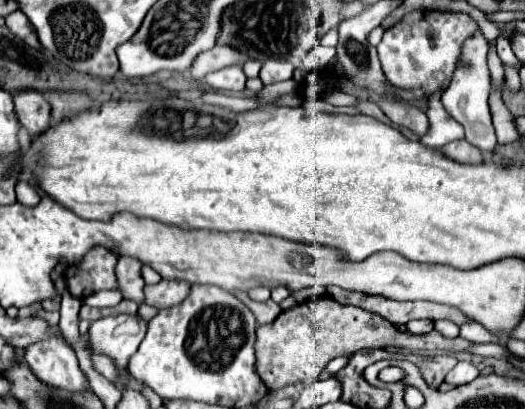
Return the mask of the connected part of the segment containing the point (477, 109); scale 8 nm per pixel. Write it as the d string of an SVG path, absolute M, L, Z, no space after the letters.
M477 30L471 38L465 40L465 46L461 50L451 84L443 92L443 106L465 128L465 140L471 142L473 146L477 146L485 154L491 154L497 146L495 130L493 130L491 114L489 114L489 106L487 106L489 84L491 82L489 82L489 70L487 70L487 40L481 34L481 30Z

